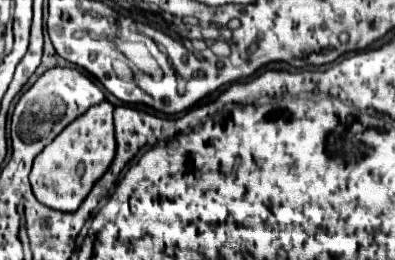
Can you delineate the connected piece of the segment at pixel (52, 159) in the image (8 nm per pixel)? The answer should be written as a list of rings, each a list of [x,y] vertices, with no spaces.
[[[100,102],[86,114],[70,122],[34,160],[30,184],[34,196],[48,208],[58,212],[76,212],[92,186],[104,176],[116,156],[116,140],[112,126],[112,104]]]

